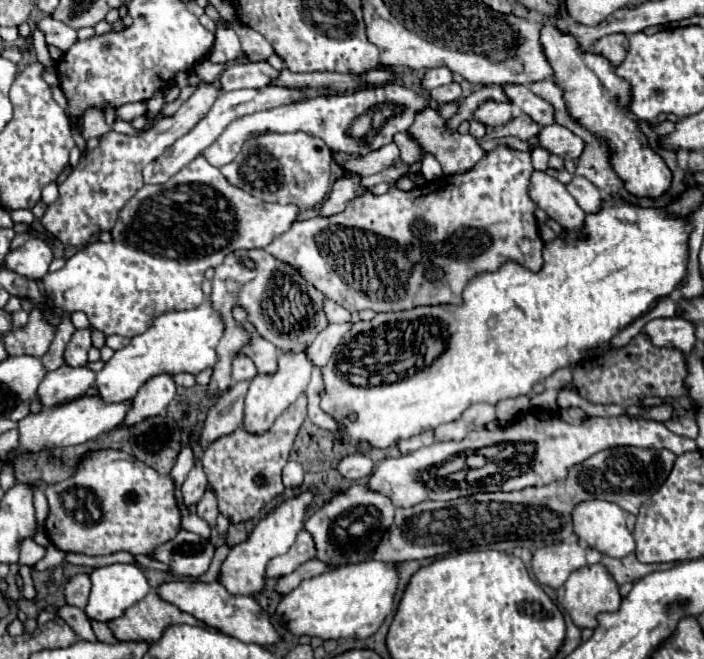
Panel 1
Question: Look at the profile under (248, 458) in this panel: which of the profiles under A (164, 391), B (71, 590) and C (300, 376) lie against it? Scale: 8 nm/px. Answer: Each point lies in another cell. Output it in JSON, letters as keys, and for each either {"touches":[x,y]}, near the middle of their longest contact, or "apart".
{"A":"apart","B":"apart","C":{"touches":[273,421]}}

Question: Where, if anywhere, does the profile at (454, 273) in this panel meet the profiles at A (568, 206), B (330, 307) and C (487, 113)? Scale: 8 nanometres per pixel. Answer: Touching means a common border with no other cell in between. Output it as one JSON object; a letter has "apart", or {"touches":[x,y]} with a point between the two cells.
{"A":{"touches":[529,189]},"B":{"touches":[341,305]},"C":"apart"}

